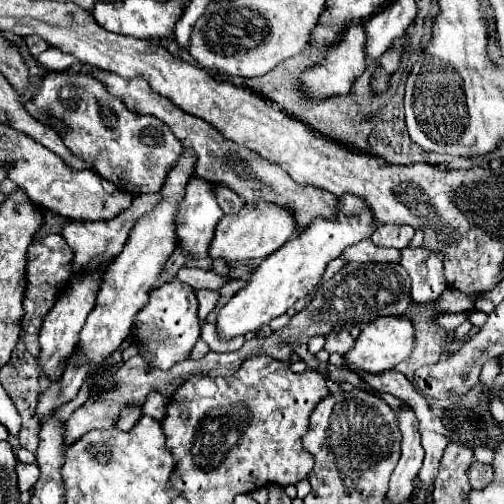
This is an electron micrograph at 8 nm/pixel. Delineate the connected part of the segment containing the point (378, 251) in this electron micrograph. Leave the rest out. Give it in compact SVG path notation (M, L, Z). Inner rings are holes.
M360 241L358 245L354 245L354 249L346 249L342 257L358 263L400 263L398 249L376 247L372 241Z

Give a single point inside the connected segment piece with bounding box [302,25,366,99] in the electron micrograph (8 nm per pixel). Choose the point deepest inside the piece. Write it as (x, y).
(335, 76)

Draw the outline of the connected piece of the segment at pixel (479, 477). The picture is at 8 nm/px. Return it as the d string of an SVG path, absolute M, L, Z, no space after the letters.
M474 461L474 463L470 465L470 469L468 469L468 479L470 479L472 489L482 489L482 487L486 487L486 485L492 481L492 473L494 473L492 465L484 465L484 463Z

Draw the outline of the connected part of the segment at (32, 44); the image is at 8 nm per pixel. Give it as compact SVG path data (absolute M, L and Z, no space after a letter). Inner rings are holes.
M26 37L24 41L26 41L26 45L28 45L32 57L38 57L38 55L48 47L48 43L44 43L40 37Z

